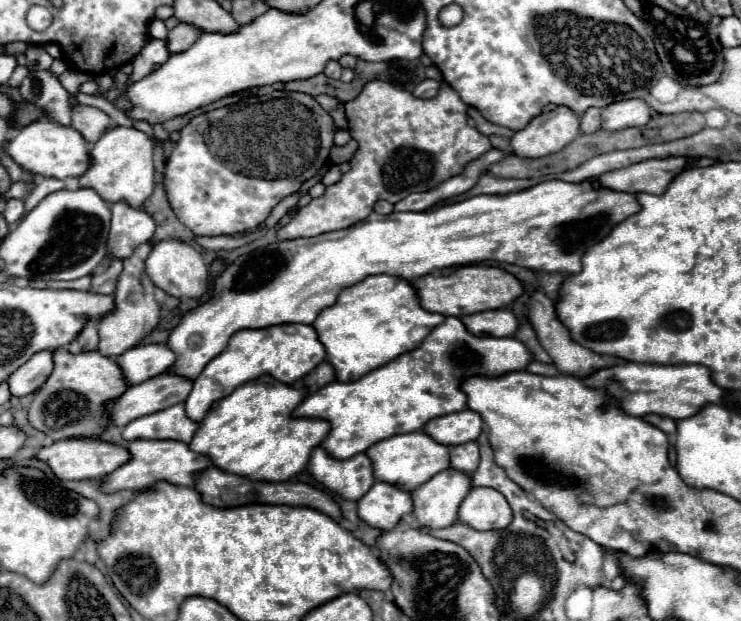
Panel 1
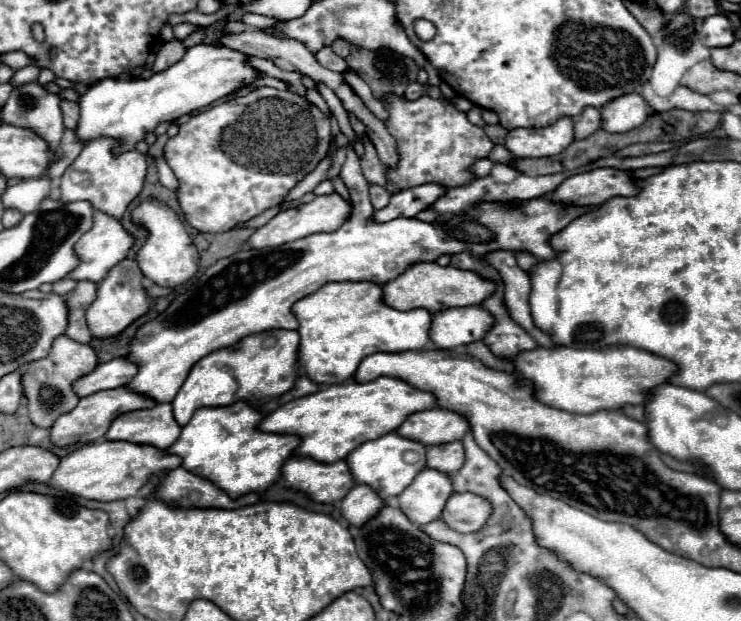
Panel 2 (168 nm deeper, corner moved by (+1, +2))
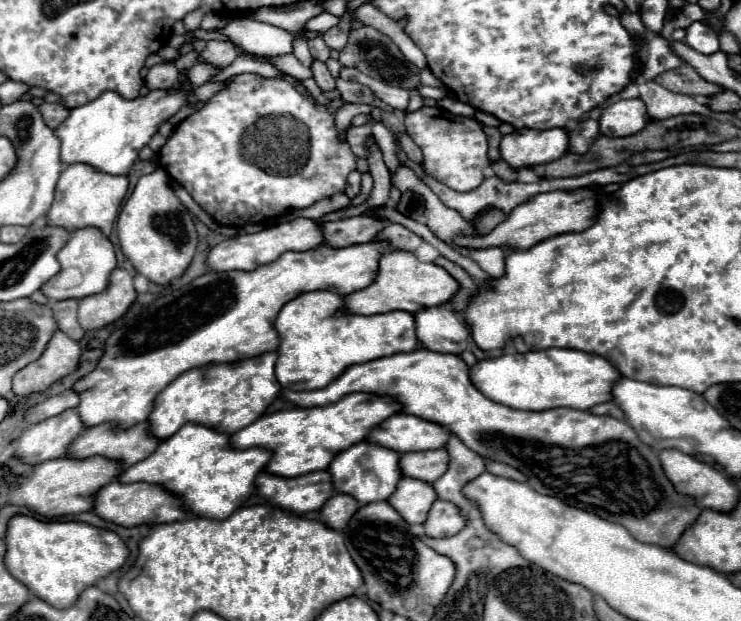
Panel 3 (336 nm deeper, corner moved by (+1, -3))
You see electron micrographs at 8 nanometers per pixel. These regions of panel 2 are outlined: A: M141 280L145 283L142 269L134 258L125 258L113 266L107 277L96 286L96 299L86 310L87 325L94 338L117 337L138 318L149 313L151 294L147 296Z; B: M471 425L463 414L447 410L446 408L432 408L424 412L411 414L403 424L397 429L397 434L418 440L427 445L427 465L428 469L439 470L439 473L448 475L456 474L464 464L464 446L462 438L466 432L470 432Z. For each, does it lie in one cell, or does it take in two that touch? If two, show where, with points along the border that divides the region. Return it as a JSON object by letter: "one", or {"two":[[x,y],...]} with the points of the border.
{"A":"one","B":{"two":[[461,441],[455,440],[427,446]]}}

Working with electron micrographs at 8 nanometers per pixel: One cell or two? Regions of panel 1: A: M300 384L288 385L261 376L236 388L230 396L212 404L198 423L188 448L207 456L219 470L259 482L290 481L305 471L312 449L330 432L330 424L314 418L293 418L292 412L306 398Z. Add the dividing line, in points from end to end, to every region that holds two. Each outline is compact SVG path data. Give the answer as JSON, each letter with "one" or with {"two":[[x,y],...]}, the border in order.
{"A":"one"}

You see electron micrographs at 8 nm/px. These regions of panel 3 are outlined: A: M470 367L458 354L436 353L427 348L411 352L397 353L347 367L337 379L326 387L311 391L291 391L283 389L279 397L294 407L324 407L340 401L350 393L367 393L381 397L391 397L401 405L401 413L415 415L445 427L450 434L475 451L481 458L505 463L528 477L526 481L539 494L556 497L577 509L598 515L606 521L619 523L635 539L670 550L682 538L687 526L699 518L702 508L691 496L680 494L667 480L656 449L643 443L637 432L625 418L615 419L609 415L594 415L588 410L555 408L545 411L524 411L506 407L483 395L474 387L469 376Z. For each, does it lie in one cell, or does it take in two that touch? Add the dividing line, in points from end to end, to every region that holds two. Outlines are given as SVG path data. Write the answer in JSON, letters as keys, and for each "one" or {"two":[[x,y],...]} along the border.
{"A":"one"}

